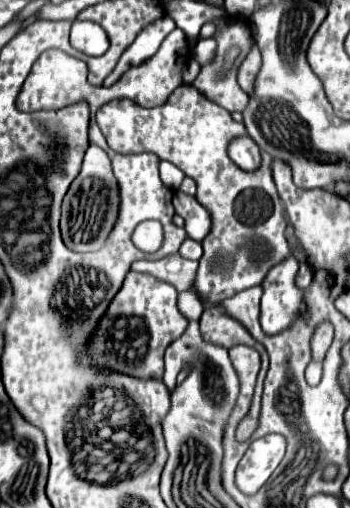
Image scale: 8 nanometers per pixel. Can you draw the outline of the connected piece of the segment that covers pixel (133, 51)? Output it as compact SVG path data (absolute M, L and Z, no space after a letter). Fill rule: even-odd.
M163 16L155 22L151 22L147 28L143 28L143 32L137 36L137 40L131 44L131 48L127 50L127 54L121 56L117 68L107 76L107 80L103 82L103 86L113 86L121 74L125 74L129 68L139 66L141 62L145 62L149 56L153 56L161 42L165 40L167 35L175 30L176 24L169 16Z

